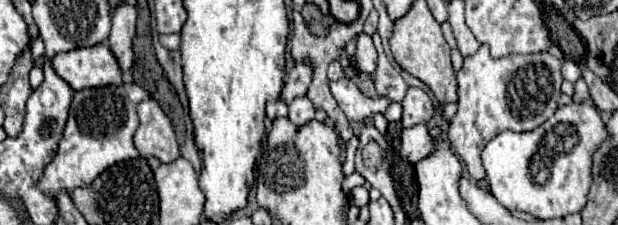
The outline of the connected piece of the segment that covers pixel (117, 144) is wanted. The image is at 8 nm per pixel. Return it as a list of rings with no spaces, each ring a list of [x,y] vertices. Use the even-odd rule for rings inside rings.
[[[135,83],[77,91],[69,109],[67,125],[63,129],[63,139],[59,141],[59,149],[45,167],[37,187],[47,197],[59,199],[61,193],[71,193],[77,187],[91,185],[111,165],[139,157],[137,149],[133,147],[133,135],[139,127],[135,107],[143,101],[143,97],[145,89]]]

